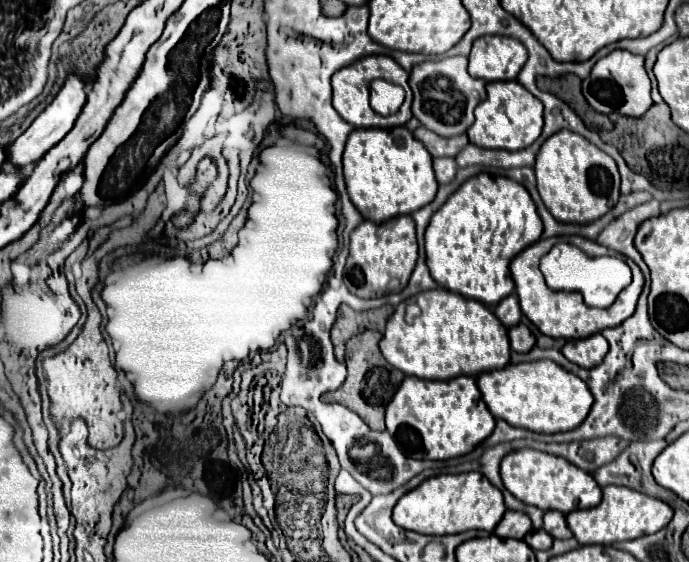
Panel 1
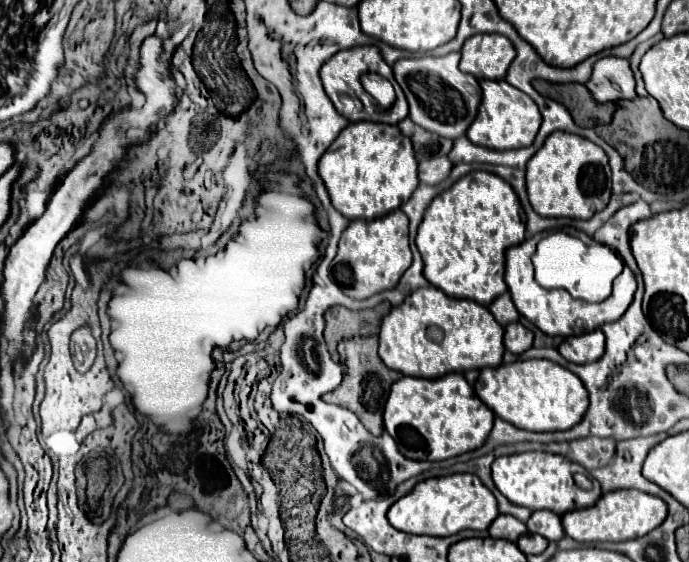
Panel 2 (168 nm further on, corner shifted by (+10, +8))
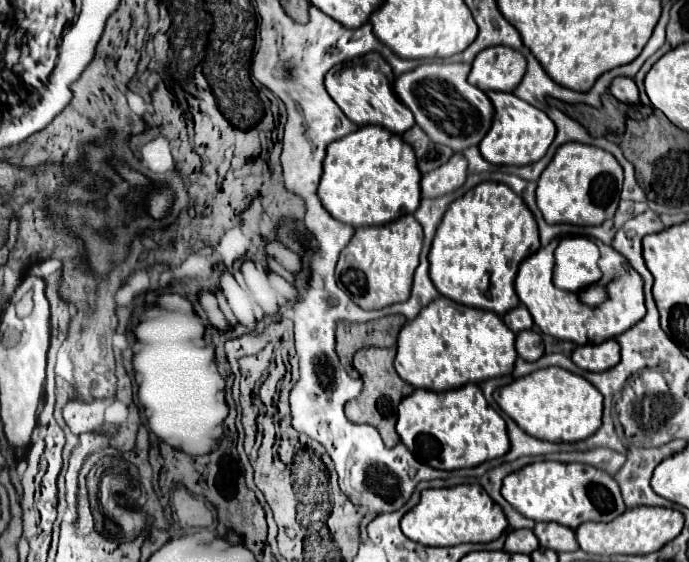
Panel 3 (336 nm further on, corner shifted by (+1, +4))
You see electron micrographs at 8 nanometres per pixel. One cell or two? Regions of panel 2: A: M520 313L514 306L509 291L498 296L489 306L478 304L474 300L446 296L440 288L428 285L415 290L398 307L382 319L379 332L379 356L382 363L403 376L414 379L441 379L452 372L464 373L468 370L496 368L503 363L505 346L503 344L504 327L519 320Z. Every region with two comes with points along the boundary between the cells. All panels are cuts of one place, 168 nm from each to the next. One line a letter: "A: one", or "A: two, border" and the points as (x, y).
A: two, border (487, 306), (490, 314), (503, 327)

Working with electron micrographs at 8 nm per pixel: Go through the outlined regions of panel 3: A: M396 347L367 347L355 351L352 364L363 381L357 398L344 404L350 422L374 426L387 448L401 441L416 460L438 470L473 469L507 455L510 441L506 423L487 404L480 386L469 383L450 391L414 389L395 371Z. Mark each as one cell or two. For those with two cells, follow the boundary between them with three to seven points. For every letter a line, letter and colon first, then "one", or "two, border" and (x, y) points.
A: two, border (414, 389), (398, 403), (395, 430), (400, 440)

